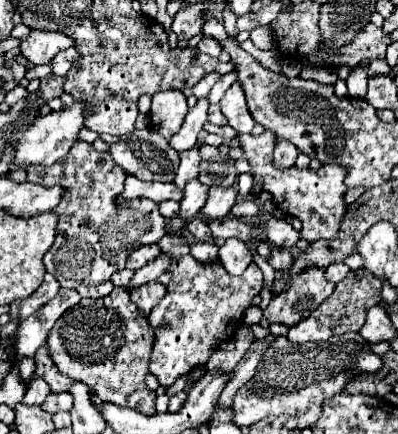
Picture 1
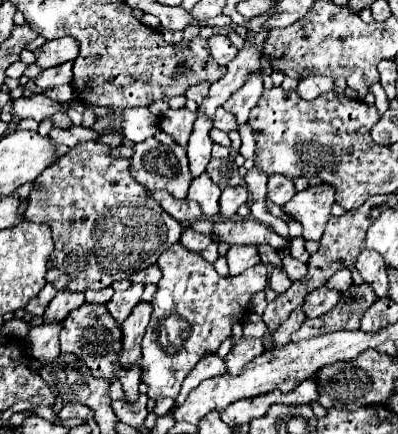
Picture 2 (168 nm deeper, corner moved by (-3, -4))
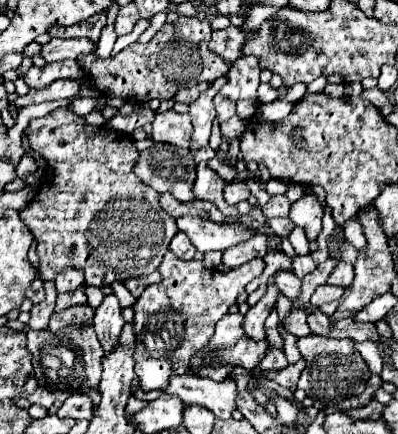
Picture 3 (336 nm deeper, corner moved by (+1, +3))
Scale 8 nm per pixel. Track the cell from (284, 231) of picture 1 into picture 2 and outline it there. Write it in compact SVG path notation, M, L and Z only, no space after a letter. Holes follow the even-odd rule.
M237 218L237 222L235 220L215 222L215 232L219 234L217 242L225 244L269 244L275 250L283 250L289 244L287 238L279 236L269 226L247 218L243 220Z

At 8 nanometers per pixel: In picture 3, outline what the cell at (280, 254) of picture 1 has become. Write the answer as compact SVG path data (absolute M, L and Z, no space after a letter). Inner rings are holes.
M309 255L307 257L295 257L295 261L293 261L293 273L299 279L303 279L305 273L311 273L315 267L317 267L317 263Z

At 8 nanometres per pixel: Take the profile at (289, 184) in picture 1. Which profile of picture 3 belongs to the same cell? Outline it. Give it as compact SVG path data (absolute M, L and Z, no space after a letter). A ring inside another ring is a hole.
M305 195L297 203L291 205L291 221L305 229L307 239L317 239L321 233L321 219L323 219L323 207L319 205L315 195Z

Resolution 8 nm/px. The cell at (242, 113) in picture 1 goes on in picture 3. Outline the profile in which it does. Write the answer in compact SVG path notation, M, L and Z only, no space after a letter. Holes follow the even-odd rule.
M251 55L251 57L237 59L229 69L229 75L227 75L229 81L225 83L221 93L231 101L255 97L259 87L259 73L261 73L261 67L257 57Z

